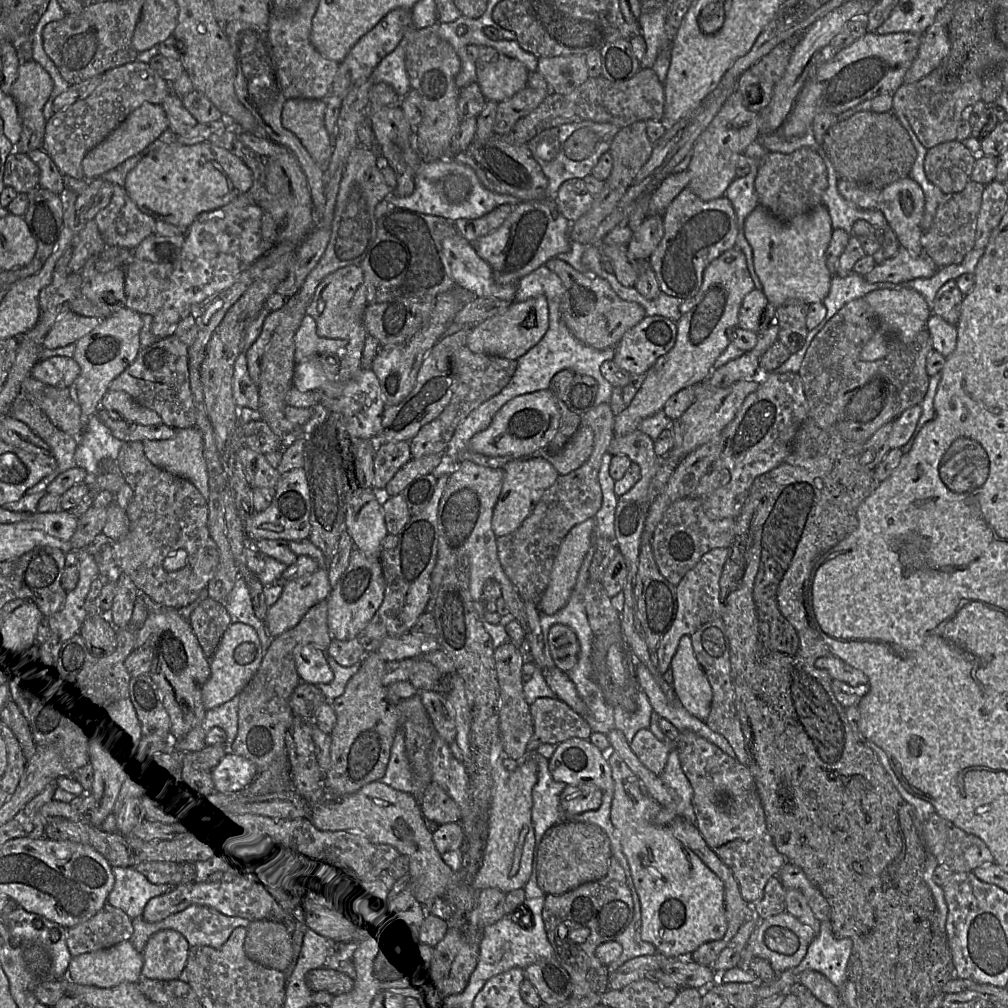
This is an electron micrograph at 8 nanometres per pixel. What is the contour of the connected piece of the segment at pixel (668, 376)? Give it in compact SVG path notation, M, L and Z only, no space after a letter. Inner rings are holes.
M737 247L725 251L705 268L694 306L676 322L677 338L673 348L656 360L630 405L614 416L614 437L638 430L644 419L661 411L678 391L707 380L715 361L730 344L731 332L738 327L743 299L754 289L745 254Z

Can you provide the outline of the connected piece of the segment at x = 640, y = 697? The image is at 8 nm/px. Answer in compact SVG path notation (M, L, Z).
M638 690L636 694L637 709L635 712L628 712L620 706L613 707L613 717L615 728L620 730L628 743L634 735L643 728L650 726L651 714L653 708L647 698L647 695Z

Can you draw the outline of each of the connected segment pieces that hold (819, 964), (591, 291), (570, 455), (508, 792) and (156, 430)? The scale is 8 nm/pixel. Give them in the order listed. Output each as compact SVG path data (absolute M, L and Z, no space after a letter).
M830 920L821 921L819 934L811 942L805 957L790 971L798 976L805 970L814 970L840 987L848 980L847 964L851 951L852 940L837 939Z
M557 257L549 259L544 265L558 275L565 287L560 303L561 319L570 333L583 344L598 350L615 348L622 336L646 316L640 304L621 299L602 278L583 275Z
M581 426L576 435L558 452L548 449L537 451L531 458L543 457L559 475L566 475L581 467L590 457L594 446L594 434L590 427Z
M501 740L490 751L494 781L489 832L480 869L472 881L477 890L493 887L504 893L523 889L532 873L535 831L532 823L532 790L538 780L538 765L533 758L519 762L514 771L503 766L506 757Z
M103 408L97 410L99 419L116 438L125 441L167 440L171 439L176 429L165 424L142 425L123 419L117 412Z

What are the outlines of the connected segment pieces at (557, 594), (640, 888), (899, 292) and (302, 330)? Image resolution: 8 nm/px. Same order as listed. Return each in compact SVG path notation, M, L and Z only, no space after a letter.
M595 519L575 525L563 539L554 558L549 583L539 603L540 613L553 615L568 602L578 572L595 533Z
M614 750L606 754L614 781L610 819L628 862L641 907L641 939L651 943L668 958L688 958L703 943L721 939L727 929L724 886L720 878L702 860L672 834L668 826L658 826L653 819L661 806L641 790L639 778Z
M912 288L878 289L866 294L864 298L877 314L880 325L860 352L859 357L863 361L876 361L884 358L888 353L890 339L905 344L912 342L926 327L927 320L932 314L924 297Z
M306 314L295 333L295 362L304 362L309 358L324 354L341 354L346 349L349 340L330 339L317 334L314 318Z

